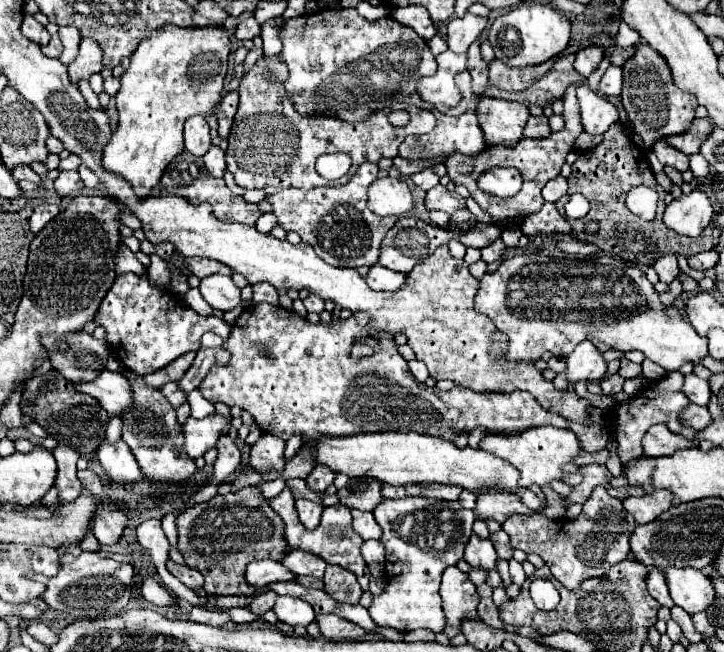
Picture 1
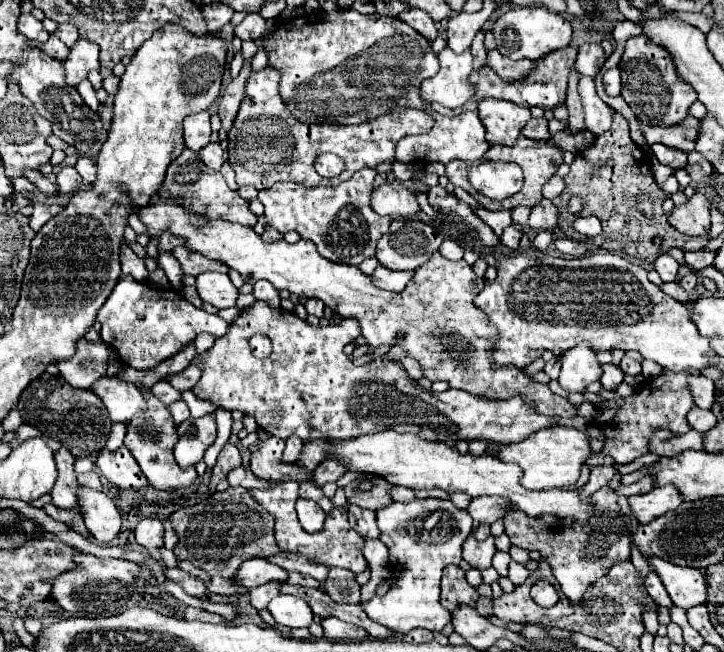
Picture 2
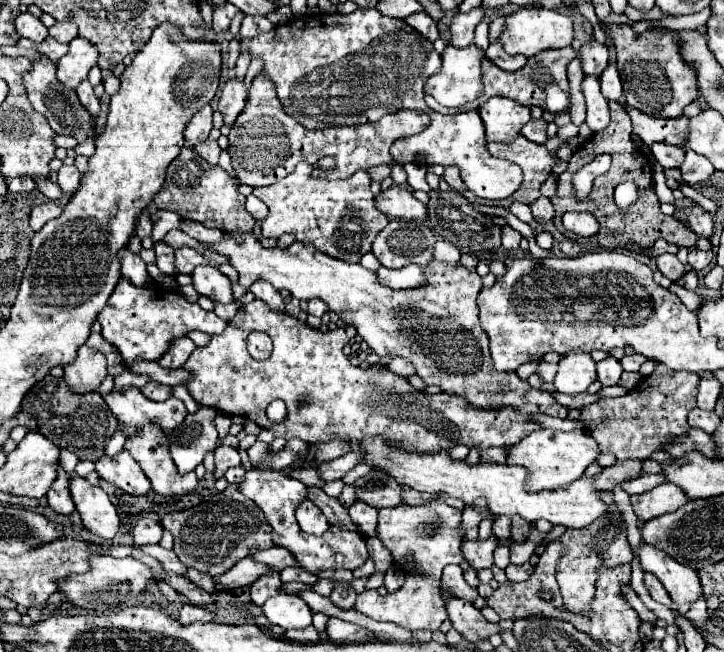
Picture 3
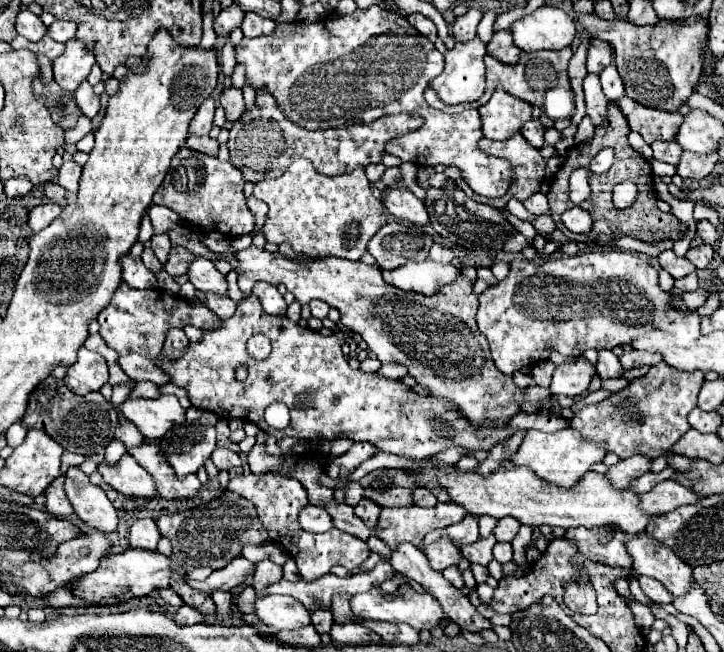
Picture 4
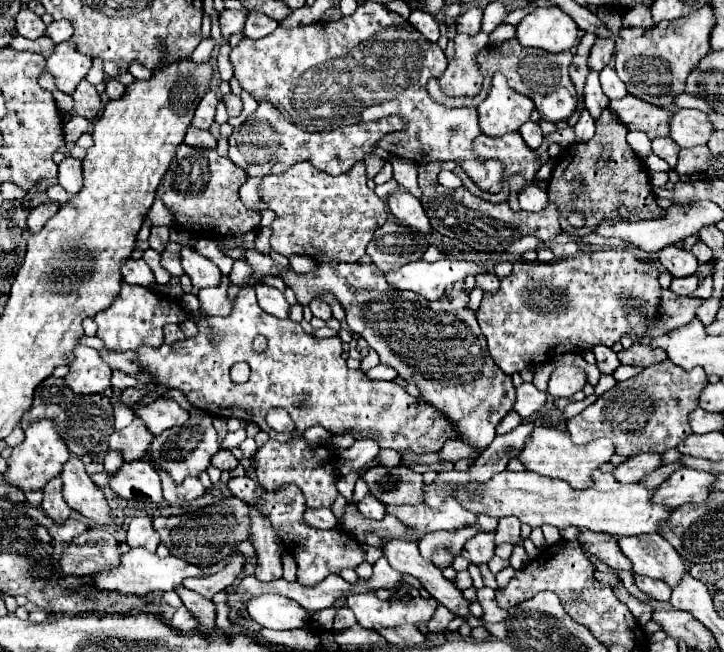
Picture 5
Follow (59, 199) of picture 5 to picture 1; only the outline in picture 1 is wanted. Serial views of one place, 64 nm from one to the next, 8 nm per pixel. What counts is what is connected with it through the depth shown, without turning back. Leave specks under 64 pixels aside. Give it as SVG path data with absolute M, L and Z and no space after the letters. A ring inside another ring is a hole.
M18 166L18 168L14 168L14 178L16 180L30 180L30 182L34 182L36 186L44 186L44 180L30 168L30 166Z

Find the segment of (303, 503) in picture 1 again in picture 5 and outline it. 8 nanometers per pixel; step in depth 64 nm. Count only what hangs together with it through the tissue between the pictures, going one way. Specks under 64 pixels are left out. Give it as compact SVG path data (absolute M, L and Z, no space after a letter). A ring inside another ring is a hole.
M320 508L320 510L306 510L304 520L308 526L320 528L320 530L332 530L338 526L336 516L332 514L330 508Z

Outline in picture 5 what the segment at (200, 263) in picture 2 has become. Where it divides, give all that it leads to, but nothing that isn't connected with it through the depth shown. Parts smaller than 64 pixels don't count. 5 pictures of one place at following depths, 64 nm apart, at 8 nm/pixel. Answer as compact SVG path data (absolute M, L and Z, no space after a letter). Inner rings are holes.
M168 242L164 252L160 254L160 266L164 270L168 270L172 276L182 276L184 270L180 266L180 244L176 242Z

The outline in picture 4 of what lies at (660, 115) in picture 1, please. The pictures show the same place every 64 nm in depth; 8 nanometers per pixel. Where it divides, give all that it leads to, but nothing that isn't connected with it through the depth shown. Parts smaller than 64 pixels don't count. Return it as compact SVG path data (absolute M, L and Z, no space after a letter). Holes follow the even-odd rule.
M574 12L574 14L578 16L578 24L580 24L592 38L606 40L608 44L614 46L614 60L616 60L616 68L618 68L618 72L620 72L620 78L622 78L622 82L624 82L624 86L626 86L626 96L630 96L632 100L636 100L636 102L640 102L640 104L644 104L644 106L652 106L652 108L662 108L662 110L676 112L678 106L682 106L684 100L692 94L692 86L698 82L698 78L700 78L700 74L702 74L702 64L704 64L704 56L706 56L706 36L708 36L708 22L706 22L706 18L702 18L702 16L690 16L690 18L686 18L686 20L674 20L674 22L660 20L660 22L654 24L654 26L634 26L634 24L630 24L630 22L626 22L626 20L608 22L608 20L600 20L596 14L578 14L578 12Z

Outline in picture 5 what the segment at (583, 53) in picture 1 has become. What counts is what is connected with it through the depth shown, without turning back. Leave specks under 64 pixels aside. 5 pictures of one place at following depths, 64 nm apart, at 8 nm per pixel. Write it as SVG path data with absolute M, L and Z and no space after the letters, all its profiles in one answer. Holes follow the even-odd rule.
M598 38L596 44L592 46L590 50L590 58L588 58L588 66L592 70L602 70L614 56L614 44L612 40L606 40L606 38Z

